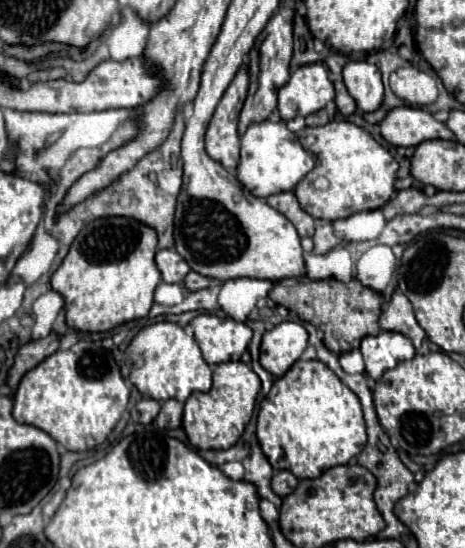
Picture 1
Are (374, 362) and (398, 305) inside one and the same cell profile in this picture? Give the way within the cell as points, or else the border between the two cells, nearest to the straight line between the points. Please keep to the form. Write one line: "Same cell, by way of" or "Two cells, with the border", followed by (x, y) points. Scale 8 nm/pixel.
Two cells, with the border (380, 331), (404, 334), (413, 342), (413, 346), (417, 349)

